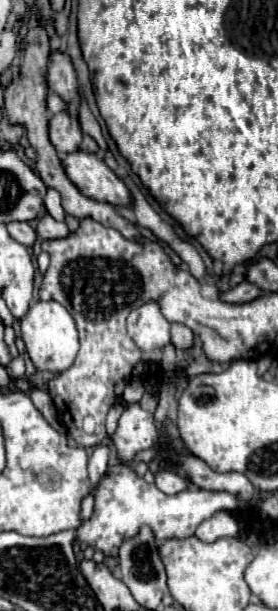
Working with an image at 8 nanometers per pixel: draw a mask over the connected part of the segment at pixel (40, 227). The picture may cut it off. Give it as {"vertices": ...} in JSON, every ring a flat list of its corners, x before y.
{"vertices":[[43,213,41,219,37,219,35,231,37,231,39,239,61,239,61,237,69,235,65,221,55,221,49,213]]}

